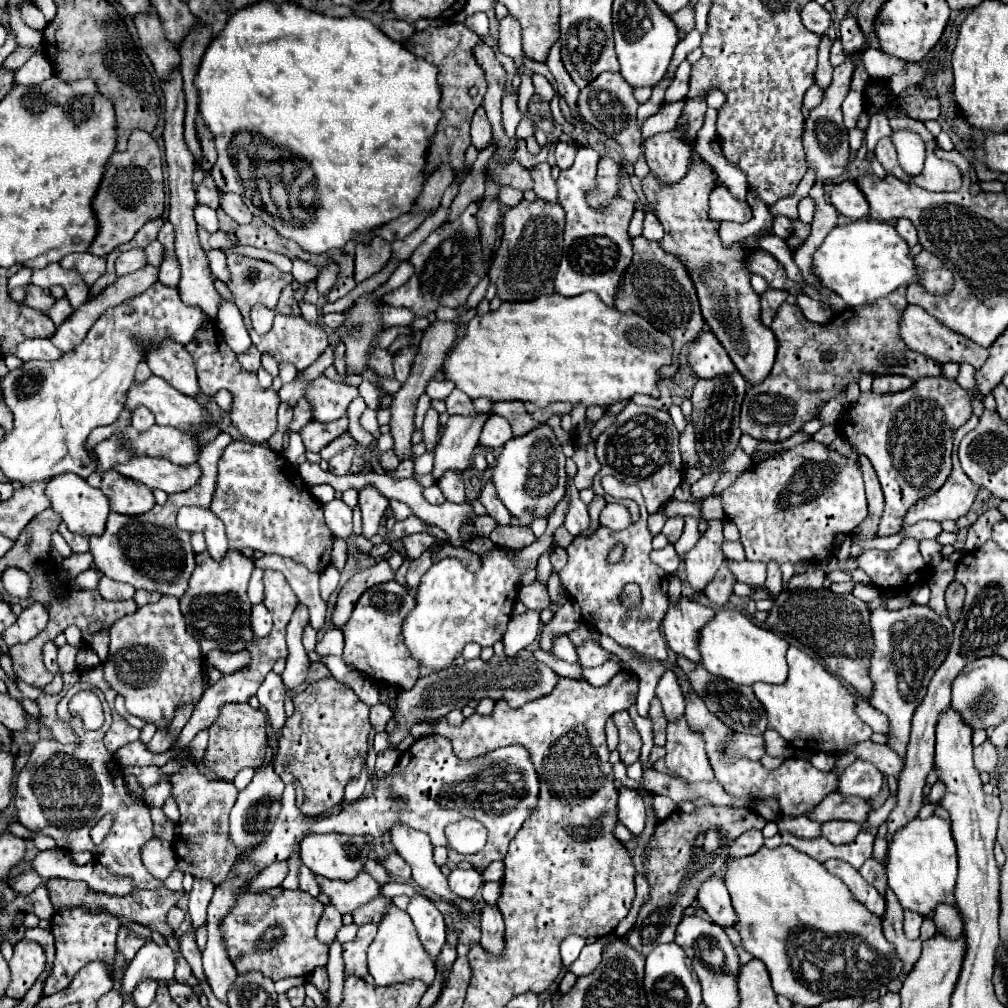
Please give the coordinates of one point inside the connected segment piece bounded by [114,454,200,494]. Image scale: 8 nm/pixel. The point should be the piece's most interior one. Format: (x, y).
(154, 472)

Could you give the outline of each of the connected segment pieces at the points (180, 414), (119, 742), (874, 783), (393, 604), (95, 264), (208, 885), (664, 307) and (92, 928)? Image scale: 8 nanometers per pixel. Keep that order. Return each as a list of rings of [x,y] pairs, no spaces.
[[[150,376],[146,382],[132,382],[124,406],[130,412],[146,406],[156,416],[156,424],[170,424],[182,430],[198,430],[210,422],[206,410],[194,398],[174,390],[158,376]]]
[[[112,710],[112,716],[114,716],[114,722],[112,722],[110,730],[104,736],[104,744],[106,744],[108,752],[113,755],[122,746],[138,740],[140,730],[130,726],[128,722],[124,722],[114,710]]]
[[[856,760],[838,778],[838,792],[842,796],[860,796],[874,800],[882,790],[884,776],[866,760]]]
[[[396,580],[376,584],[360,596],[356,602],[350,620],[344,624],[344,654],[342,660],[346,666],[356,668],[358,672],[370,676],[372,680],[384,680],[390,686],[396,686],[400,690],[408,690],[418,680],[418,668],[416,660],[408,656],[408,650],[402,642],[402,622],[404,616],[412,610],[414,596],[408,594],[408,590],[398,584]]]
[[[78,252],[78,254],[68,254],[68,256],[64,256],[64,258],[60,260],[60,264],[62,264],[64,268],[74,268],[74,270],[78,270],[78,272],[84,276],[86,284],[92,286],[92,284],[98,280],[98,276],[104,272],[104,268],[106,268],[106,258],[94,256],[94,254],[90,254],[90,252]]]
[[[206,878],[194,880],[194,886],[190,892],[190,906],[188,906],[194,928],[202,926],[206,922],[206,908],[212,900],[212,894],[214,894],[214,884],[210,880],[206,880]]]
[[[636,236],[632,242],[634,242],[634,258],[624,276],[624,292],[618,294],[616,298],[616,308],[620,312],[636,312],[644,316],[656,330],[668,334],[674,340],[672,362],[668,366],[662,366],[660,370],[680,368],[678,356],[680,356],[682,346],[692,342],[704,328],[704,318],[700,312],[696,288],[680,256],[662,250],[660,242],[646,240],[644,236]]]
[[[72,908],[72,910],[62,910],[52,916],[50,930],[54,934],[54,944],[56,944],[56,962],[52,968],[52,974],[44,982],[44,996],[52,996],[60,990],[64,990],[76,972],[84,968],[90,962],[102,962],[108,968],[114,966],[116,962],[116,936],[120,930],[120,920],[108,914],[88,914],[84,908]]]

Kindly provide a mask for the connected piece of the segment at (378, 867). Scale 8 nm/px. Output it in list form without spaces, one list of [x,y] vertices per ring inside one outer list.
[[[368,858],[368,860],[366,860],[363,870],[368,872],[378,884],[386,884],[386,882],[388,882],[388,872],[386,872],[384,866],[382,866],[378,860],[374,860],[374,858]]]

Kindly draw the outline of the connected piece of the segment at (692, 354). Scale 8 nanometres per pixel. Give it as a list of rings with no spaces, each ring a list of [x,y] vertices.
[[[702,332],[688,350],[688,366],[698,378],[712,378],[720,374],[728,374],[734,370],[730,356],[724,352],[724,346],[712,332]]]

